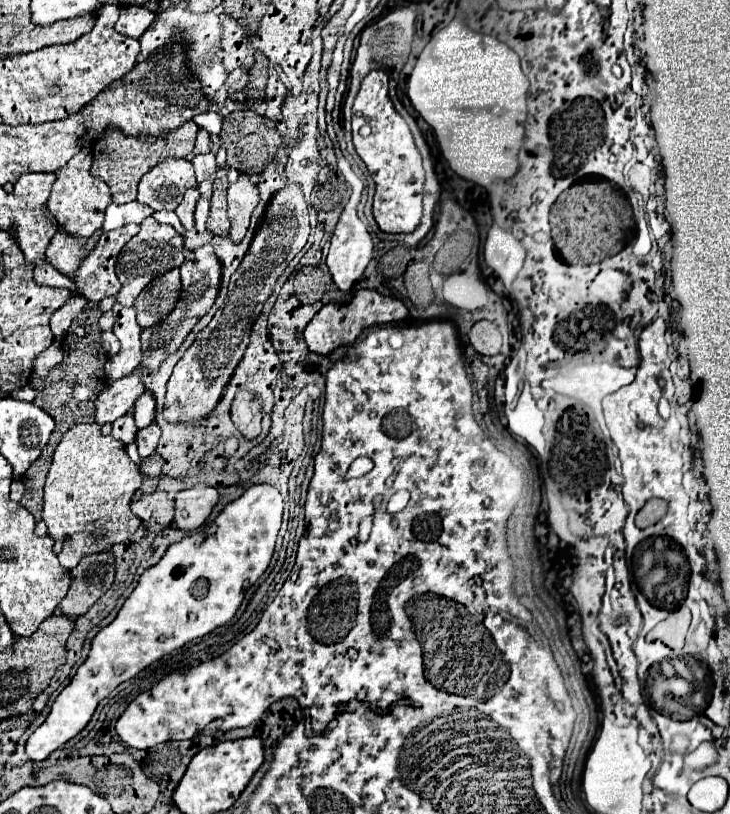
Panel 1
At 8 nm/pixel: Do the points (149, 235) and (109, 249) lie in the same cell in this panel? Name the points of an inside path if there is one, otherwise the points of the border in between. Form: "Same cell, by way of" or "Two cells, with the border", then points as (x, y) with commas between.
Two cells, with the border (111, 297), (117, 295), (120, 291), (120, 281), (116, 274), (116, 262), (119, 253), (139, 233), (140, 224)

